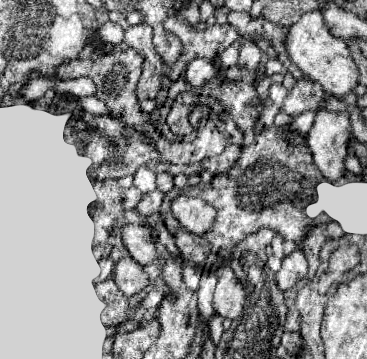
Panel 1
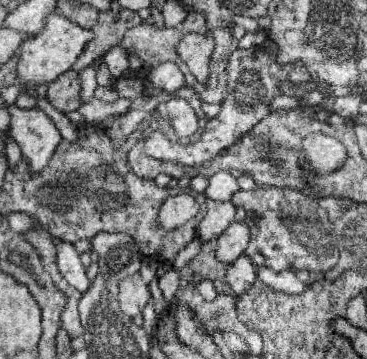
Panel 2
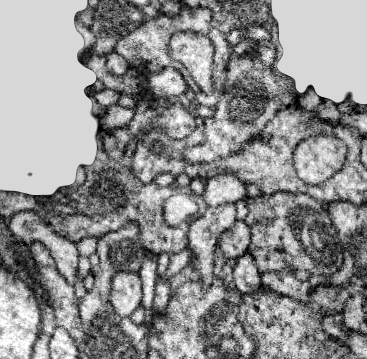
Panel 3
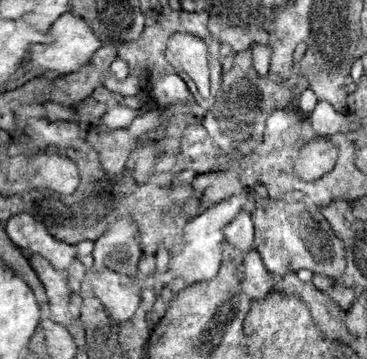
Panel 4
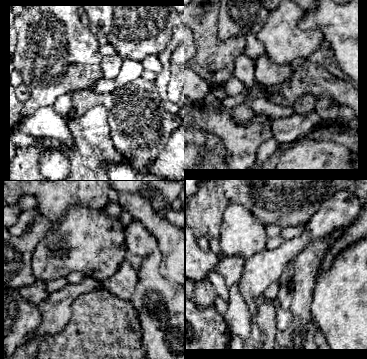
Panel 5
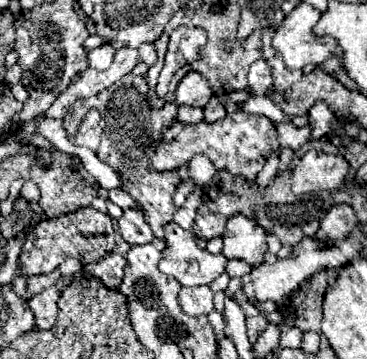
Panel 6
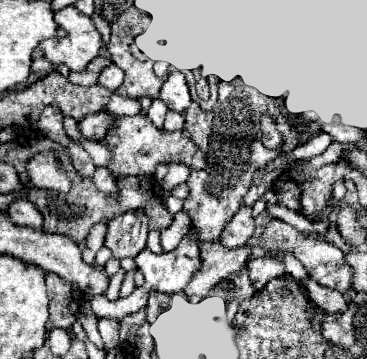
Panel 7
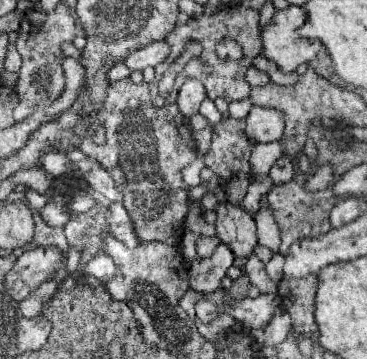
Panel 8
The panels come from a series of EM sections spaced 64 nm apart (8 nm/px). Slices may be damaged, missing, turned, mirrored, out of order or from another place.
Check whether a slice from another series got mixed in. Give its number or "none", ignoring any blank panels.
none

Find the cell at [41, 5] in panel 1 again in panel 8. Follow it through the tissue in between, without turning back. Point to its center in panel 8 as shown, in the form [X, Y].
[41, 80]

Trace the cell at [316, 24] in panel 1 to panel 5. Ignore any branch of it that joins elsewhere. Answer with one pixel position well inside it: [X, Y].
[284, 41]

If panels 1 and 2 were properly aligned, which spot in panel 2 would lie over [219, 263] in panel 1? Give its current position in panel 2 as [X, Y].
[147, 263]

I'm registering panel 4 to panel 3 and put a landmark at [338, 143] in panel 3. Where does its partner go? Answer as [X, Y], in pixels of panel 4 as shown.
[331, 145]

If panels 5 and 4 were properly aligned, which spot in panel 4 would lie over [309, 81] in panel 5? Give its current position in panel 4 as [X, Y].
[46, 90]

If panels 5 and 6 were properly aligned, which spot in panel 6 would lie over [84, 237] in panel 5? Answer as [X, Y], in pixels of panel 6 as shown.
[75, 226]

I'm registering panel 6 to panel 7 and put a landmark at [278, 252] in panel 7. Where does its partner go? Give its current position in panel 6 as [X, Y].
[90, 246]

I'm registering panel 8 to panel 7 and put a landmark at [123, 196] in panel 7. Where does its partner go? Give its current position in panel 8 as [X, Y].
[243, 196]

